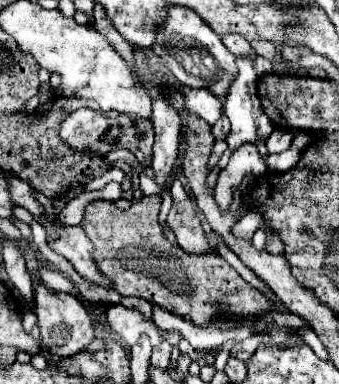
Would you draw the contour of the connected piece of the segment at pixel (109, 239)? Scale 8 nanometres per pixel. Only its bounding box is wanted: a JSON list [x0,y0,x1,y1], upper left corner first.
[80,199,269,325]

